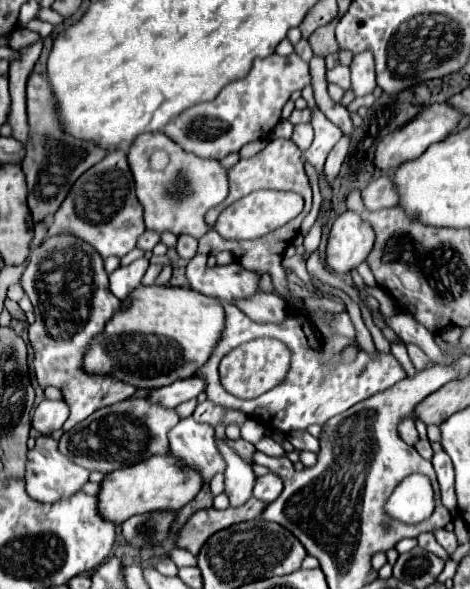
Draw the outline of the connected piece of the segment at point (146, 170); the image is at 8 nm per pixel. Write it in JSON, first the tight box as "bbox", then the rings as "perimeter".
{"bbox":[128,132,228,238],"perimeter":[[[148,132],[138,136],[138,140],[130,144],[128,164],[134,174],[136,196],[144,208],[144,224],[148,230],[168,230],[176,236],[188,234],[200,238],[208,230],[204,214],[228,196],[228,170],[222,168],[218,160],[184,152],[164,132]]]}

